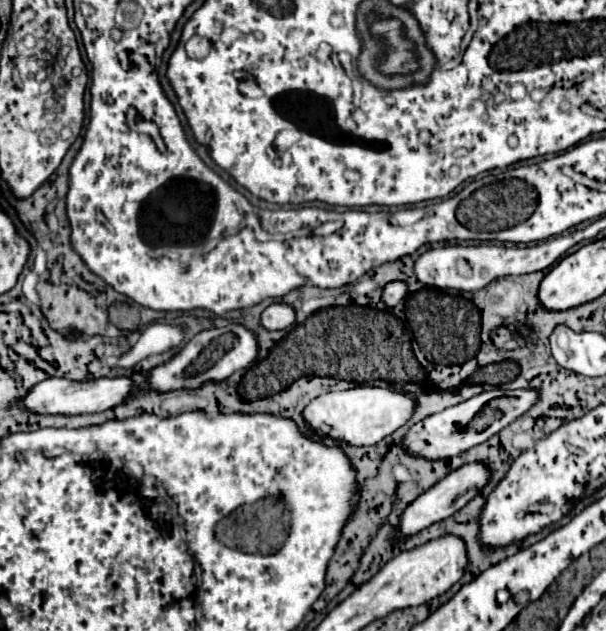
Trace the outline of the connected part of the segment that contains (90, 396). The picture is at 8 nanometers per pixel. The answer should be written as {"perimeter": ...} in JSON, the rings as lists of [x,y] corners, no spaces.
{"perimeter":[[[101,377],[93,381],[69,381],[69,379],[45,379],[37,383],[23,401],[19,401],[21,407],[33,411],[33,413],[45,413],[45,415],[81,415],[81,413],[97,413],[107,411],[117,405],[121,405],[133,391],[135,381],[131,377]]]}

